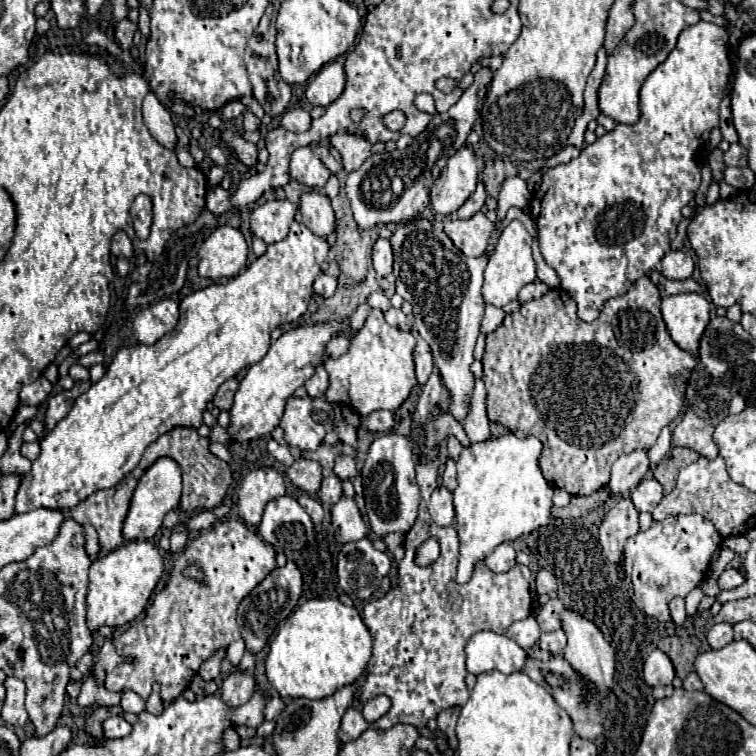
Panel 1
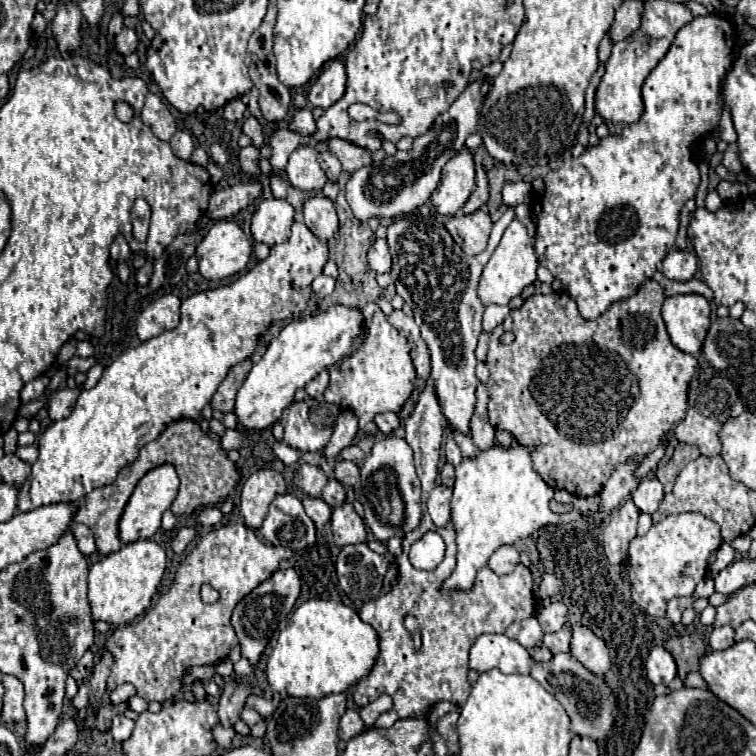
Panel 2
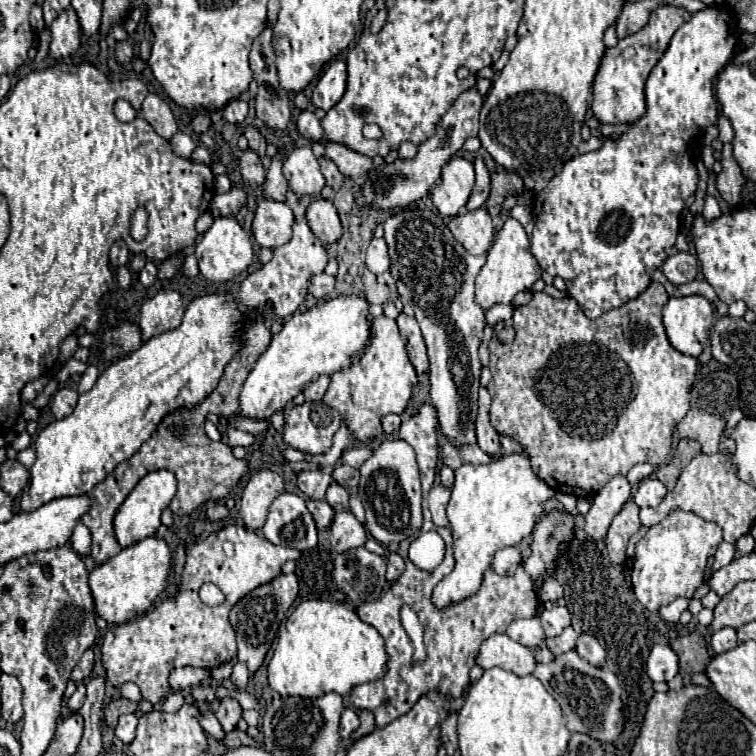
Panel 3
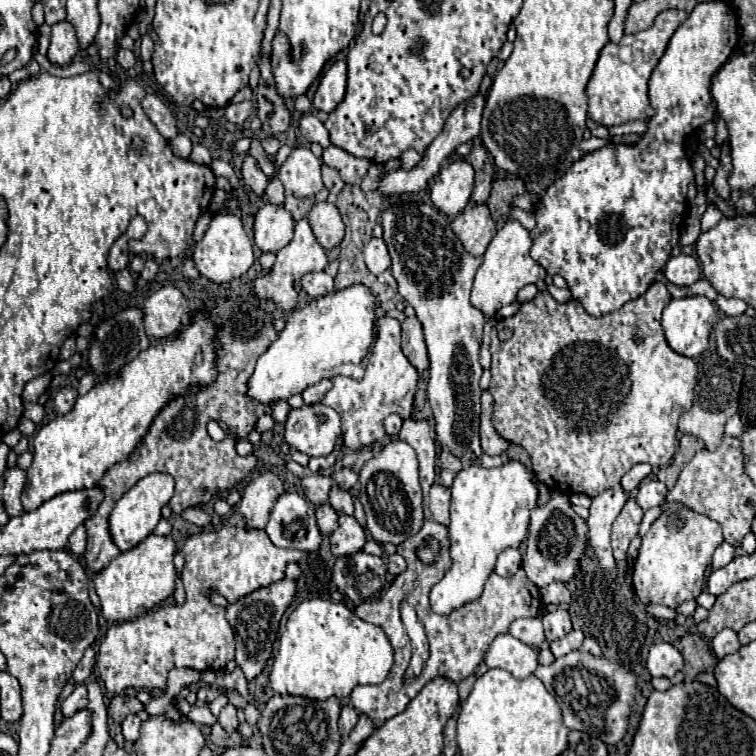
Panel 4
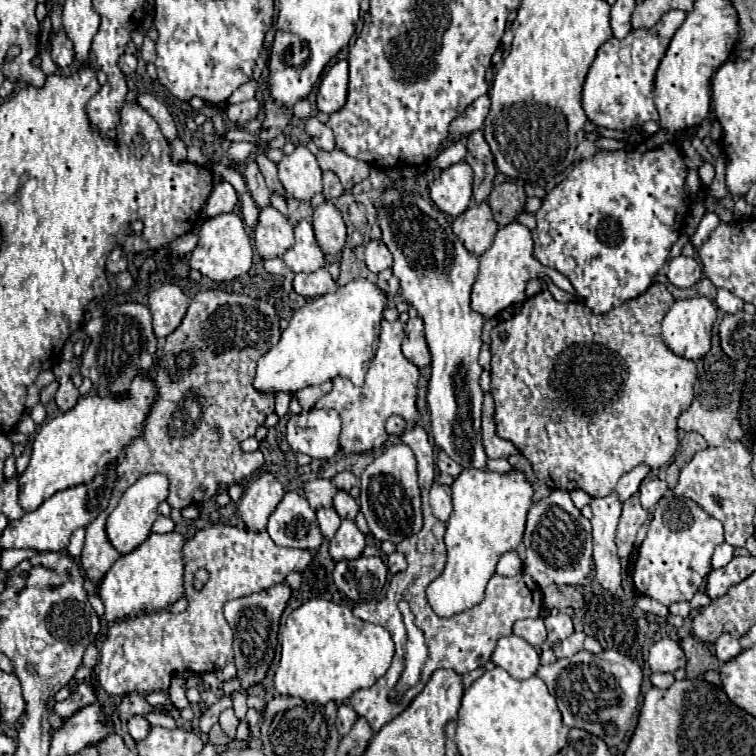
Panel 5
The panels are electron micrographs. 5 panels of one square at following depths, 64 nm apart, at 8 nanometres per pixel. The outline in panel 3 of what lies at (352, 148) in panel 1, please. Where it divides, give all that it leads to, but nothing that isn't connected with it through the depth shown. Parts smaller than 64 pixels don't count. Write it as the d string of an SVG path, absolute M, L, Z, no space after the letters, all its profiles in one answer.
M328 142L324 156L326 156L328 160L332 160L332 162L338 166L338 170L340 170L344 176L352 178L352 180L364 176L364 172L370 172L370 168L372 168L372 158L362 156L362 154L350 150L350 148L346 148L346 146L342 146L342 144Z

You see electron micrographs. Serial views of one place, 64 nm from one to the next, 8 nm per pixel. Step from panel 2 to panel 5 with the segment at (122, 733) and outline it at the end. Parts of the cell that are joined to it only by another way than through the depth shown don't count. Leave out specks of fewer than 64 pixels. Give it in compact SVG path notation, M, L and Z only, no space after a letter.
M134 716L132 720L128 720L128 730L130 730L130 734L132 734L132 738L136 740L136 742L140 742L140 740L144 740L146 736L148 736L148 732L150 732L150 722L144 718L144 716Z

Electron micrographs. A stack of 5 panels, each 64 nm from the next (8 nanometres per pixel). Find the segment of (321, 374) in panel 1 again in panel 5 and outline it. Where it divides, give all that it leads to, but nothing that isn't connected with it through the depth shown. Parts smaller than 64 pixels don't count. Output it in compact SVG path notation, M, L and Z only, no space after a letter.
M324 382L322 386L306 386L300 392L294 394L294 398L300 402L300 406L304 410L312 410L312 406L316 404L318 398L322 398L324 394L328 394L332 390L332 382Z

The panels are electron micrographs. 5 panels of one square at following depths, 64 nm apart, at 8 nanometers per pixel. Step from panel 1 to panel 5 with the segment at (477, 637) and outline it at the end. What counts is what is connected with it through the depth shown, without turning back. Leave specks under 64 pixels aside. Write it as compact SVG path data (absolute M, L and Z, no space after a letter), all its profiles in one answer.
M506 636L498 640L498 646L492 654L492 662L504 668L510 676L524 680L536 674L540 666L540 656L538 650L520 636Z

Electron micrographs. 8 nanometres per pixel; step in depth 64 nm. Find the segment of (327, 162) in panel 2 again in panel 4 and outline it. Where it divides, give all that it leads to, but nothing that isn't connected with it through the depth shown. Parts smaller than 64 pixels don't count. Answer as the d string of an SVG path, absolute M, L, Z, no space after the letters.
M322 166L322 182L332 196L336 196L344 188L344 182L340 180L338 172L334 168L328 168L328 166Z

